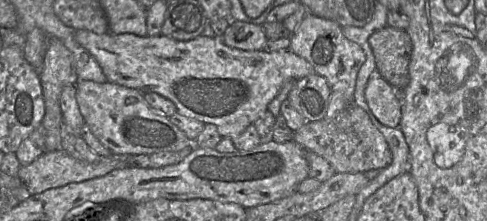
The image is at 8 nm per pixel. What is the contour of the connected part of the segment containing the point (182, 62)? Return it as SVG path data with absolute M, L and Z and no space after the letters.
M76 30L75 40L98 62L107 81L142 93L154 92L172 101L177 111L204 124L217 127L221 137L236 138L267 110L269 103L289 81L297 81L316 74L313 66L292 52L245 51L227 46L222 37L199 36L189 41L178 41L163 35L139 37L134 34L95 34L87 30Z

